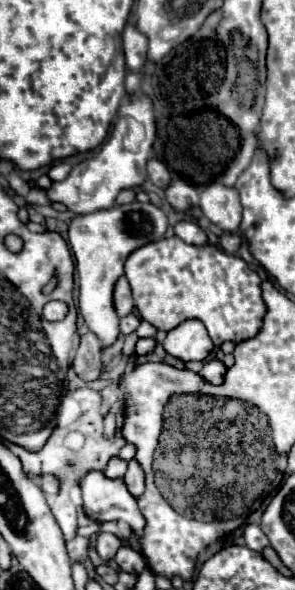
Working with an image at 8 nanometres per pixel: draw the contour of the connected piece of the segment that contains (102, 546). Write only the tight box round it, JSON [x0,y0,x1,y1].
[95,532,127,562]

